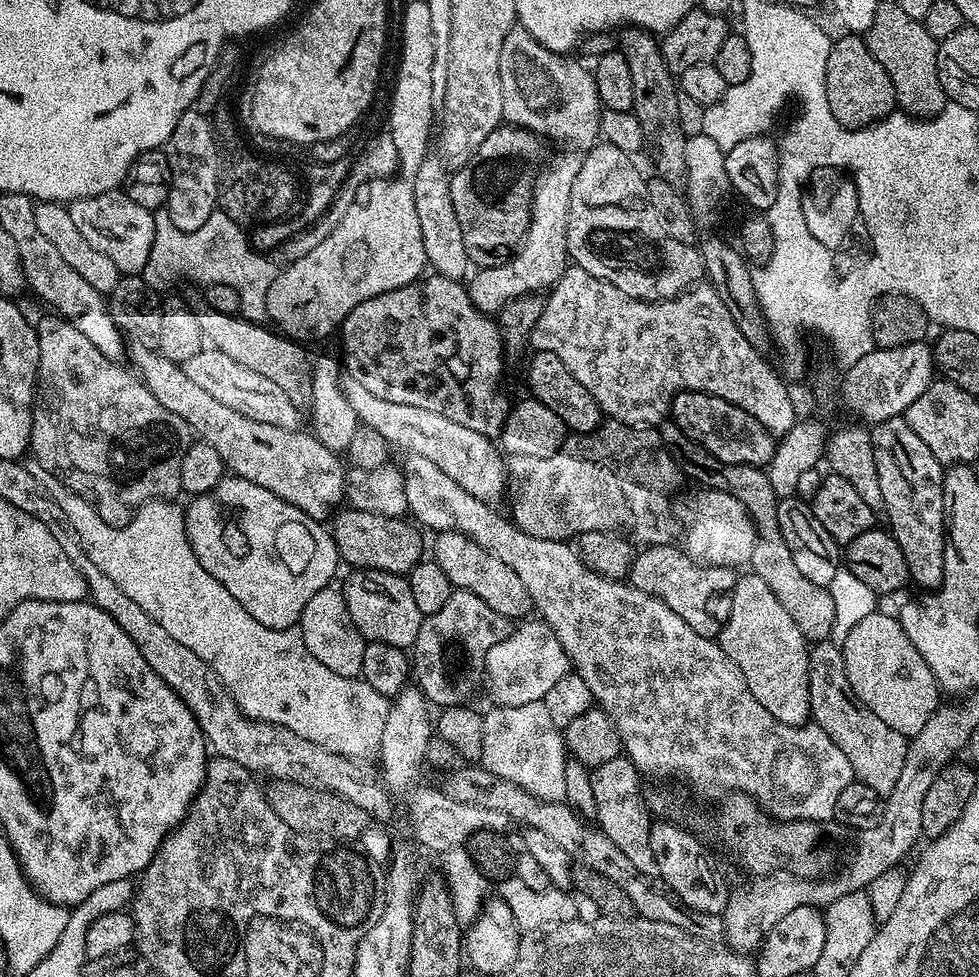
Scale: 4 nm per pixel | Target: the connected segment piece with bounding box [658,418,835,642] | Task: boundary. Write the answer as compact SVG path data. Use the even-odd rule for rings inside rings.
M671 418L665 419L659 425L658 431L668 452L681 452L684 455L678 460L680 468L689 468L704 483L701 485L730 494L748 512L749 518L756 525L754 554L750 561L751 571L758 578L762 578L766 586L770 586L770 594L774 594L774 598L782 602L782 610L786 610L786 614L794 618L794 626L802 630L805 640L819 642L829 639L835 624L834 599L825 585L810 582L810 578L802 578L802 570L798 570L798 565L794 563L794 557L790 555L790 546L786 546L786 538L782 538L782 530L778 526L778 499L767 471L755 464L723 464L706 449L695 444Z

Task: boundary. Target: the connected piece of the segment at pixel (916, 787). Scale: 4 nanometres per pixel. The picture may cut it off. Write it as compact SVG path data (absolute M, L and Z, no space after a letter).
M901 771L901 776L898 777L897 785L894 786L894 790L891 791L888 797L885 797L884 814L878 827L863 829L857 835L859 836L858 846L850 860L850 864L847 868L842 869L841 867L835 873L835 876L814 883L807 883L807 881L796 876L793 876L793 878L778 878L770 884L756 890L742 892L739 895L733 893L729 897L728 904L722 913L725 939L727 940L728 938L729 942L735 947L733 948L735 951L748 954L746 952L750 950L755 951L760 944L763 943L764 938L774 925L780 922L786 914L790 914L792 910L803 907L824 908L848 893L867 889L868 885L890 871L894 866L898 865L911 852L918 840L921 840L923 837L922 805L923 799L926 798L926 793L930 790L931 785L932 784L916 784L916 780L912 780L912 776L904 776L904 772Z

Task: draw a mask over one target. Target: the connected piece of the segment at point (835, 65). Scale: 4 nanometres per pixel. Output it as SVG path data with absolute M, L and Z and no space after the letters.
M843 34L831 41L829 58L826 61L825 88L826 102L829 103L830 111L834 118L843 128L859 130L887 120L897 111L898 105L894 94L894 82L890 82L890 74L882 70L882 62L870 54L870 50L864 44L864 36L860 34Z

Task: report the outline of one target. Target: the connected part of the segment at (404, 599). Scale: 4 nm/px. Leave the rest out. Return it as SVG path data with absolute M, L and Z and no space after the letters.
M356 570L351 574L353 576L342 584L342 591L350 618L361 636L368 642L377 640L405 650L411 649L418 638L422 617L410 595L407 579L395 572Z

